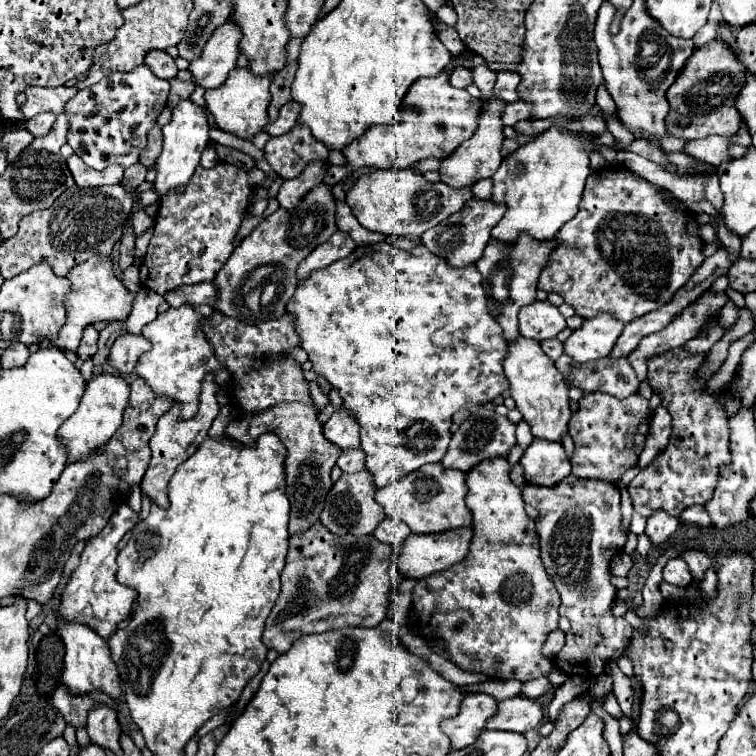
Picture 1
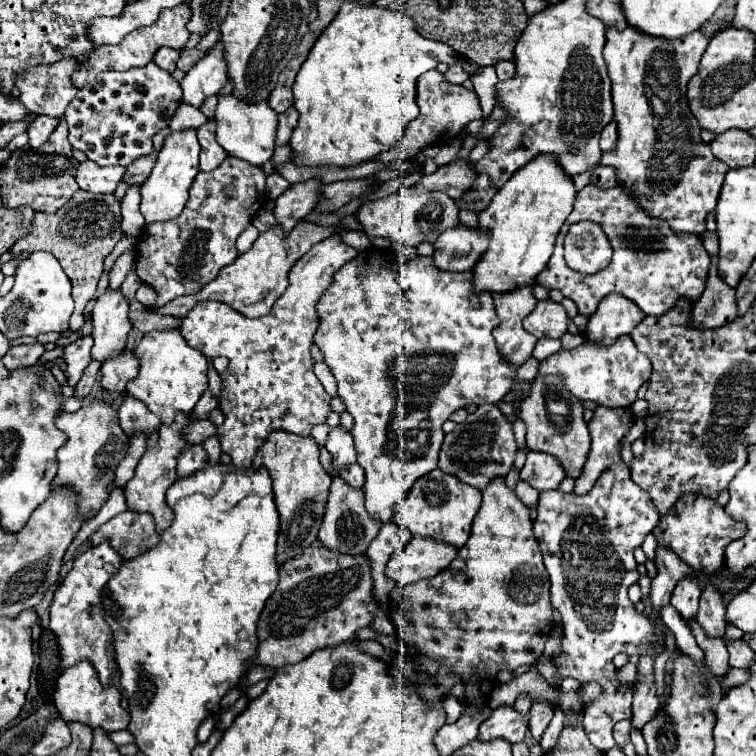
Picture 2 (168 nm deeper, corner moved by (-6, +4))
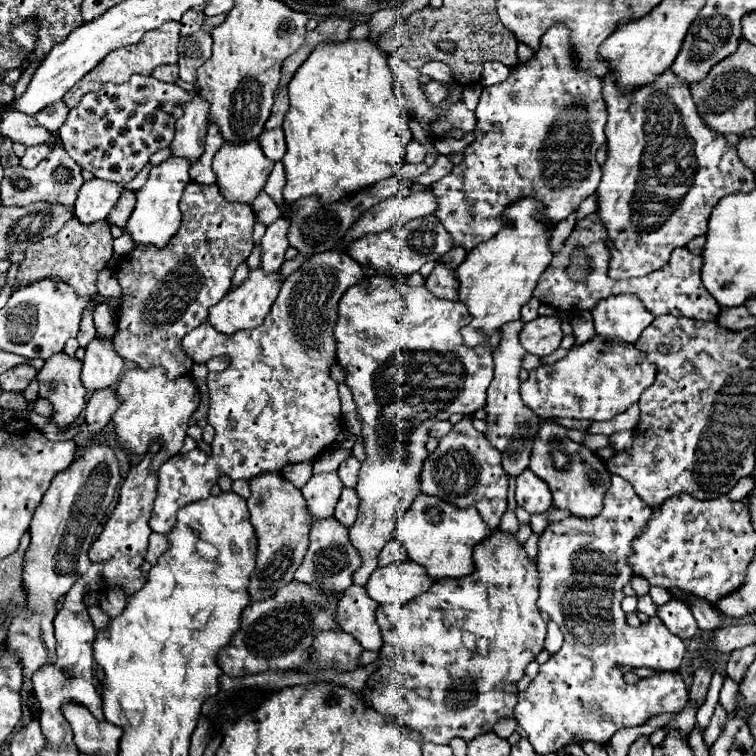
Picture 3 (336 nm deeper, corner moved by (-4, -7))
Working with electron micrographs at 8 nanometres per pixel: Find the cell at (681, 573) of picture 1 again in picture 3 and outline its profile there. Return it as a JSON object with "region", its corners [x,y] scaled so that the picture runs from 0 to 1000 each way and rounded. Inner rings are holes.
{"region":[[[889,790],[881,800],[870,803],[870,816],[884,829],[884,835],[897,840],[899,845],[915,845],[918,837],[923,835],[921,819],[913,811],[910,800],[894,790]]]}

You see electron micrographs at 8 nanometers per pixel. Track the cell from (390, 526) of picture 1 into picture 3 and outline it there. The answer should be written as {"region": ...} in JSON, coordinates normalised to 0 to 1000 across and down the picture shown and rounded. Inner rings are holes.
{"region":[[[519,710],[508,726],[503,729],[500,734],[500,750],[511,750],[516,745],[524,745],[524,742],[537,742],[540,739],[540,731],[534,729],[534,721],[524,716],[524,710]]]}

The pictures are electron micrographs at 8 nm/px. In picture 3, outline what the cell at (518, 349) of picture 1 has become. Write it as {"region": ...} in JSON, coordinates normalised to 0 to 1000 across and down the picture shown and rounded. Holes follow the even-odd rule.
{"region":[[[714,554],[714,575],[709,575],[709,591],[704,591],[704,626],[709,626],[714,634],[720,634],[733,655],[733,671],[720,676],[720,681],[704,681],[704,700],[706,705],[717,705],[725,694],[725,681],[738,673],[751,673],[757,681],[765,684],[786,684],[796,676],[796,657],[807,639],[807,626],[799,620],[794,607],[770,586],[759,586],[751,578],[751,567],[733,560],[730,554]],[[733,599],[743,599],[746,610],[735,610]],[[738,612],[743,612],[738,618]]]}

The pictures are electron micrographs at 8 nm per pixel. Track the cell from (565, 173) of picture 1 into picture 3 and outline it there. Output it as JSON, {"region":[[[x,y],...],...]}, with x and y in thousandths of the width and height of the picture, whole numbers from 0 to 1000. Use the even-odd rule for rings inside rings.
{"region":[[[685,263],[677,274],[672,274],[672,279],[667,279],[667,290],[672,290],[672,300],[659,306],[651,316],[646,316],[646,321],[635,321],[630,332],[622,332],[614,348],[603,356],[608,372],[608,398],[616,401],[624,417],[624,427],[611,438],[619,459],[630,459],[640,443],[648,446],[648,462],[656,459],[661,430],[688,422],[688,409],[698,401],[714,364],[730,345],[728,313],[733,300],[725,300],[725,295],[714,290],[712,263]]]}

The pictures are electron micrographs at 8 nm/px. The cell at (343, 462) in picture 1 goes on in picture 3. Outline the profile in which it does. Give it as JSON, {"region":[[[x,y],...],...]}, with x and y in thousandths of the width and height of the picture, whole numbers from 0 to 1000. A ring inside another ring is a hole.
{"region":[[[455,644],[452,655],[450,655],[450,663],[444,668],[442,684],[450,692],[455,692],[458,697],[466,697],[466,692],[471,689],[471,681],[474,681],[474,655],[471,655],[468,647]]]}

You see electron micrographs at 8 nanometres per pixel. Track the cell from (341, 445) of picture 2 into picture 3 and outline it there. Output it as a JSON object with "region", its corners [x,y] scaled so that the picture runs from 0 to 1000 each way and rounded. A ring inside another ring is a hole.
{"region":[[[444,623],[410,631],[410,636],[399,644],[399,652],[407,665],[413,687],[431,687],[442,681],[442,668],[450,657],[452,644],[455,642]]]}

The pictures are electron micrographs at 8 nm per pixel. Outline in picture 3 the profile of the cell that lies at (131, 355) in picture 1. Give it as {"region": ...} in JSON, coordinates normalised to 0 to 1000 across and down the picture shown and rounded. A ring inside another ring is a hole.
{"region":[[[140,512],[132,517],[124,517],[116,528],[116,536],[111,541],[114,546],[114,562],[119,565],[119,573],[130,573],[151,549],[153,544],[153,515]]]}

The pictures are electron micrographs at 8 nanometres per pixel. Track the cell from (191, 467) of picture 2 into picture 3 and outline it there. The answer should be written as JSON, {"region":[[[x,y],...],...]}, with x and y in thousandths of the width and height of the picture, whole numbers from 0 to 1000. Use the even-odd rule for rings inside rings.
{"region":[[[429,332],[413,337],[397,356],[376,369],[365,401],[344,433],[315,438],[312,443],[296,443],[286,438],[275,425],[270,425],[241,448],[241,459],[254,472],[254,478],[275,478],[280,472],[299,470],[304,475],[304,483],[294,493],[280,493],[275,499],[275,560],[283,562],[286,570],[286,578],[280,583],[280,602],[275,604],[270,597],[259,593],[245,601],[228,603],[212,618],[209,655],[198,687],[201,702],[222,705],[233,692],[233,676],[246,665],[272,660],[278,655],[278,644],[288,636],[291,628],[302,628],[304,634],[333,634],[347,623],[370,623],[381,612],[410,610],[442,586],[444,575],[452,567],[452,549],[444,515],[447,507],[434,496],[437,480],[444,472],[439,438],[452,388],[460,380],[471,377],[479,366],[481,361],[476,351],[458,332]]]}

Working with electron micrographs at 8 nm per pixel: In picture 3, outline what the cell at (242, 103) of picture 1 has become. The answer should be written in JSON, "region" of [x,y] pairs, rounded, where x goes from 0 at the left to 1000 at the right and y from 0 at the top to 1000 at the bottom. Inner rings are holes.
{"region":[[[328,184],[323,189],[296,189],[291,200],[283,205],[280,224],[288,234],[288,247],[294,258],[304,266],[317,266],[317,269],[333,269],[336,261],[349,250],[352,237],[362,221],[362,213],[349,208],[349,200],[341,189],[341,184]]]}

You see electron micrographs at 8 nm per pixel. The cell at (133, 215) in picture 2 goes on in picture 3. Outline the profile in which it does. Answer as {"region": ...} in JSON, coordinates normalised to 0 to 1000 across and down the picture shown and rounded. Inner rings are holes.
{"region":[[[164,306],[156,316],[151,316],[151,335],[153,337],[167,337],[167,335],[172,335],[177,329],[177,321],[175,321],[175,313]]]}

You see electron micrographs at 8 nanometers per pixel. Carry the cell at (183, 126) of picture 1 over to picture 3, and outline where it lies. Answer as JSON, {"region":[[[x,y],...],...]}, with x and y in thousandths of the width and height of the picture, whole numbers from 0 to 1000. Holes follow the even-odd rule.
{"region":[[[222,208],[220,213],[198,224],[198,234],[193,245],[180,253],[180,276],[164,300],[175,311],[180,324],[201,321],[206,327],[217,327],[222,316],[230,313],[230,308],[238,300],[238,290],[241,290],[235,269],[241,263],[243,247],[251,242],[249,224],[251,224],[251,213],[243,208]]]}

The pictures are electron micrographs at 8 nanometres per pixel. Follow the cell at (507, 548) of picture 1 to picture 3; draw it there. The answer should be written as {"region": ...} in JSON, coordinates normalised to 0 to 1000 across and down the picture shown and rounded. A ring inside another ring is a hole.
{"region":[[[664,700],[648,702],[648,708],[632,718],[627,724],[627,758],[622,758],[619,763],[608,763],[608,766],[582,766],[577,769],[561,787],[545,792],[545,798],[537,798],[534,803],[508,803],[503,800],[497,808],[497,821],[503,827],[505,843],[508,843],[508,853],[503,858],[503,882],[497,885],[497,890],[489,893],[484,909],[479,911],[481,925],[508,948],[526,954],[532,962],[537,964],[548,964],[556,967],[561,980],[569,983],[582,983],[582,985],[593,985],[593,980],[598,975],[611,975],[616,980],[624,980],[630,972],[646,970],[651,967],[653,956],[667,948],[667,946],[677,946],[677,938],[683,933],[683,901],[693,896],[693,885],[698,877],[706,874],[706,869],[720,858],[720,845],[722,845],[722,824],[714,816],[714,808],[709,803],[712,795],[712,776],[714,776],[714,761],[712,761],[712,750],[709,745],[704,745],[690,724],[690,718],[683,713],[680,705],[669,705]],[[614,837],[624,837],[627,840],[627,858],[619,858],[611,848]]]}

